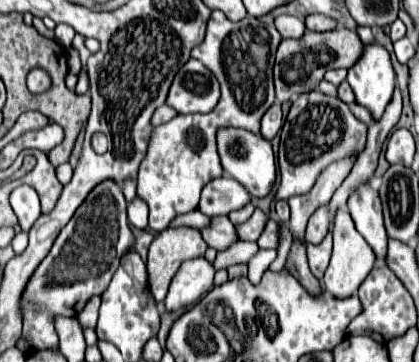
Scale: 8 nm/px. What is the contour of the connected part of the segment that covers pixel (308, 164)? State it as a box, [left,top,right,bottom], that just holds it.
[275,90,367,200]

